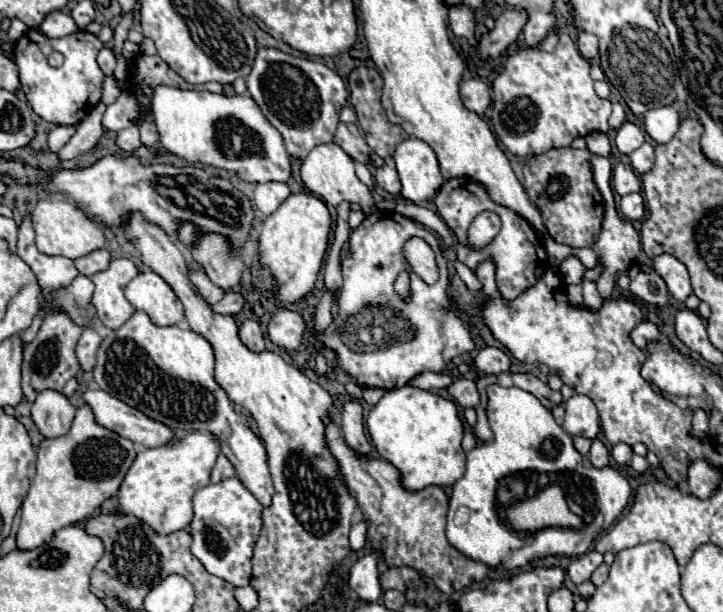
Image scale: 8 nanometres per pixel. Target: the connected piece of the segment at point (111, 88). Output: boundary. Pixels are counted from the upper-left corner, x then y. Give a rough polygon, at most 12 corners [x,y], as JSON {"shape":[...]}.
{"shape":[[113,77],[103,81],[103,103],[111,105],[121,95]]}

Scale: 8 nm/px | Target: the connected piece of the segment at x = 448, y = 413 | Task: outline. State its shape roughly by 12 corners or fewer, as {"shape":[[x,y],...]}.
{"shape":[[391,389],[371,409],[377,453],[407,491],[465,473],[453,401]]}

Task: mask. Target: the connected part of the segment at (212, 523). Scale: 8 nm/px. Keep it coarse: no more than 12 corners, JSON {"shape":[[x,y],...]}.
{"shape":[[237,477],[193,497],[189,549],[249,585],[263,505]]}

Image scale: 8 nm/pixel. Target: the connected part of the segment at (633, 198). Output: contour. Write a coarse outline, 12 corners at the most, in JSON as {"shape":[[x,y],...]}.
{"shape":[[639,193],[621,199],[621,213],[629,219],[643,219],[645,203]]}

